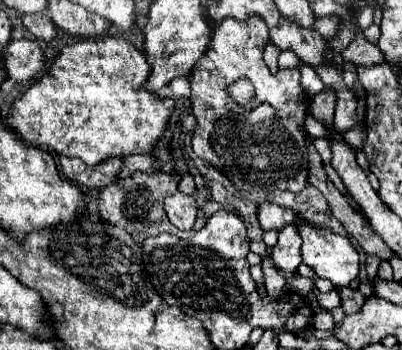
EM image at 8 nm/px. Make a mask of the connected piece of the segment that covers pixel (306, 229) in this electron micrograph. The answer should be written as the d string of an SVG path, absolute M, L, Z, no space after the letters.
M312 224L298 228L302 236L302 258L318 278L330 280L336 288L348 286L358 278L358 252L346 236Z

